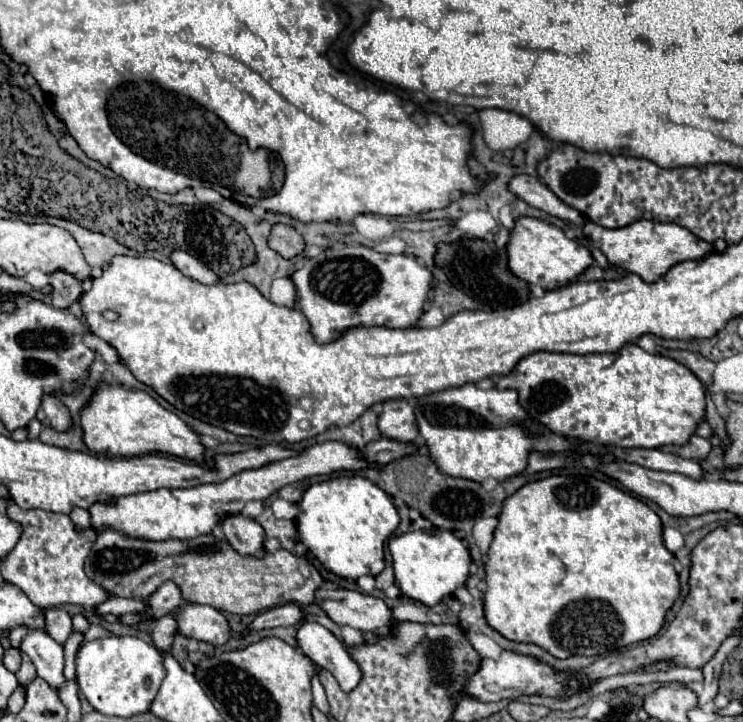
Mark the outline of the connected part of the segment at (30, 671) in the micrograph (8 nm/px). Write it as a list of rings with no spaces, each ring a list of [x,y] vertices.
[[[21,651],[21,667],[15,671],[15,677],[17,677],[17,681],[19,681],[19,685],[23,689],[27,689],[27,685],[37,677],[35,667],[33,667],[33,661],[23,651]]]

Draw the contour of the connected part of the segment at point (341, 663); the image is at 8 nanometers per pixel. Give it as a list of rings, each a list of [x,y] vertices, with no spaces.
[[[305,623],[297,633],[299,649],[311,657],[321,669],[333,673],[343,691],[353,691],[361,681],[361,669],[351,659],[345,643],[319,623]]]

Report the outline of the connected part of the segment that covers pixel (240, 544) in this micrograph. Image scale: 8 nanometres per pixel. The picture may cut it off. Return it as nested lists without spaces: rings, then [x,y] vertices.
[[[231,515],[223,523],[223,533],[227,541],[233,545],[233,549],[241,555],[265,555],[263,541],[265,541],[265,531],[263,527],[247,519],[243,515]]]

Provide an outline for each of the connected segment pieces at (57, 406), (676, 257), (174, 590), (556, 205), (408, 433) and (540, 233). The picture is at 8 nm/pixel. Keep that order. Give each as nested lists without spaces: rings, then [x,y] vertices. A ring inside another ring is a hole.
[[[47,395],[43,397],[43,403],[41,403],[41,409],[37,413],[37,419],[45,425],[45,427],[51,427],[55,431],[67,431],[73,421],[71,421],[71,415],[69,415],[69,409],[55,397],[55,395]]]
[[[641,219],[621,229],[605,229],[593,221],[587,221],[583,227],[583,233],[585,237],[601,245],[601,251],[605,253],[611,265],[617,265],[627,273],[635,273],[647,283],[655,283],[657,279],[661,279],[673,265],[687,261],[687,259],[701,259],[713,249],[711,243],[697,239],[685,227],[679,227],[675,223],[647,221],[647,219]]]
[[[165,581],[151,597],[149,597],[149,605],[151,605],[151,615],[161,617],[167,613],[173,613],[175,609],[179,609],[185,603],[181,589],[177,587],[177,583],[169,583]]]
[[[515,175],[509,183],[509,189],[523,201],[527,201],[529,205],[555,215],[559,219],[567,219],[575,225],[583,225],[587,219],[581,211],[565,205],[561,199],[557,199],[557,195],[553,195],[553,191],[549,191],[549,187],[545,187],[545,183],[537,177],[531,175]]]
[[[405,399],[385,401],[383,413],[379,415],[377,427],[383,437],[401,443],[413,443],[419,437],[413,407]]]
[[[531,217],[517,219],[517,225],[511,231],[511,239],[507,245],[507,255],[509,255],[509,267],[519,279],[531,285],[539,285],[545,291],[573,283],[593,263],[593,255],[585,245],[567,239],[565,233],[555,225]]]

